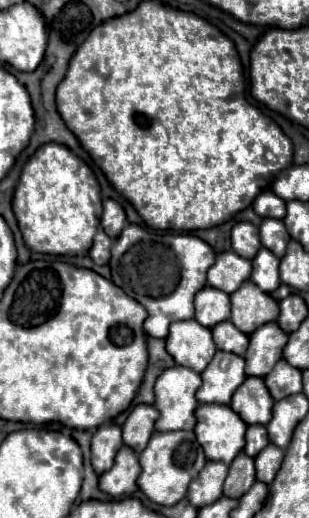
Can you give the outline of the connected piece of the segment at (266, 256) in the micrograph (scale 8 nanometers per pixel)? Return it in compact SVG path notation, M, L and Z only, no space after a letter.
M262 247L258 251L258 255L256 255L256 259L252 259L252 275L250 275L250 279L264 293L270 293L280 285L278 265L280 265L280 259L276 259L276 255L272 255L272 251Z

